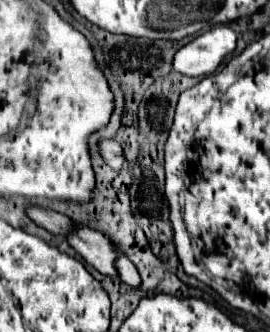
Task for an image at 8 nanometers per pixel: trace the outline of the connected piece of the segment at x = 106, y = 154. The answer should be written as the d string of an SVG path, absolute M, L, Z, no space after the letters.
M104 138L98 142L98 152L102 156L102 160L114 168L114 170L120 170L122 168L122 162L124 162L124 154L122 154L122 148L116 140L112 138Z

